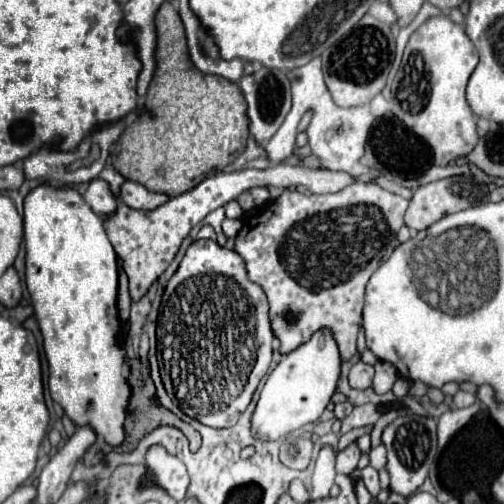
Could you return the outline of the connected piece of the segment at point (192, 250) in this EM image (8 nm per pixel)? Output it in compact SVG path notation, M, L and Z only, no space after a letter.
M197 239L189 245L177 273L169 279L159 307L157 343L161 347L161 379L179 409L209 427L231 427L247 409L259 381L265 377L273 355L273 329L265 291L249 281L245 261L237 251L219 247L213 239Z

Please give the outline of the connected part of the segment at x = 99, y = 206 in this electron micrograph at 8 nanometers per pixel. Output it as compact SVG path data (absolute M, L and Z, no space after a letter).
M93 179L89 183L89 189L87 193L83 195L83 199L91 205L91 209L97 213L97 215L103 215L103 213L113 213L115 207L117 207L117 199L115 195L109 191L109 185L101 179Z

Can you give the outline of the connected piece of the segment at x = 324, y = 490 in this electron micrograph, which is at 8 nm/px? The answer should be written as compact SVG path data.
M323 445L319 451L319 457L315 461L315 471L313 471L313 489L311 489L311 499L325 499L329 497L329 489L333 487L335 481L335 449L331 445Z

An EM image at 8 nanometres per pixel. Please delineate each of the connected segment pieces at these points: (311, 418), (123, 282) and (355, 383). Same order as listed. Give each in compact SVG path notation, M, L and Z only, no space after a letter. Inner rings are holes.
M319 329L313 337L301 343L291 353L283 355L281 363L269 373L257 409L251 419L251 431L257 439L273 441L277 437L289 435L291 431L315 423L325 407L329 405L337 383L341 377L341 353L337 343L333 341L333 333L329 329Z
M121 271L121 275L119 275L119 299L117 299L117 305L119 305L119 315L121 315L121 319L127 323L127 321L129 321L131 299L129 299L129 293L127 293L127 277L125 277L123 271Z
M357 361L349 371L349 385L355 389L367 389L367 387L371 387L373 375L375 375L373 365Z

